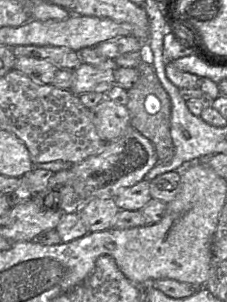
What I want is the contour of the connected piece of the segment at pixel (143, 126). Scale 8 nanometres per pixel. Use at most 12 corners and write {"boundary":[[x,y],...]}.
{"boundary":[[147,55],[127,90],[130,124],[158,162],[175,154],[170,97]]}

